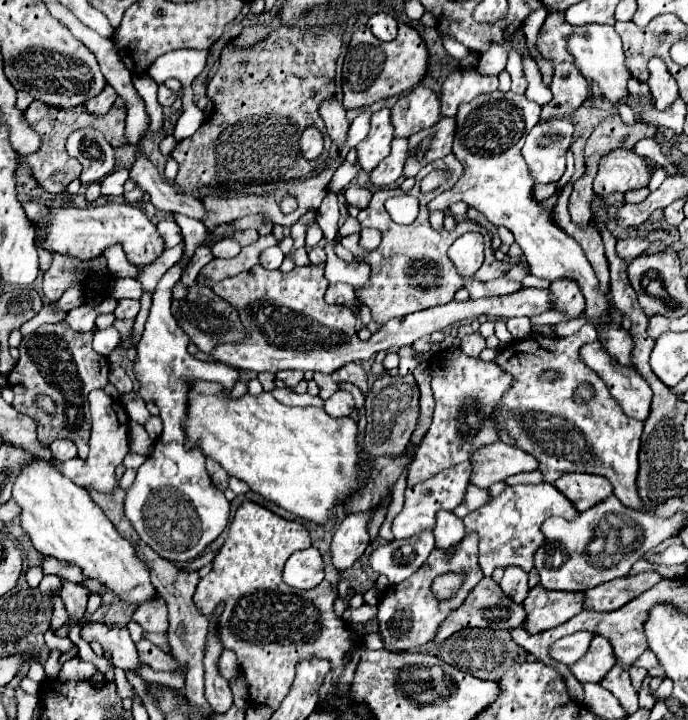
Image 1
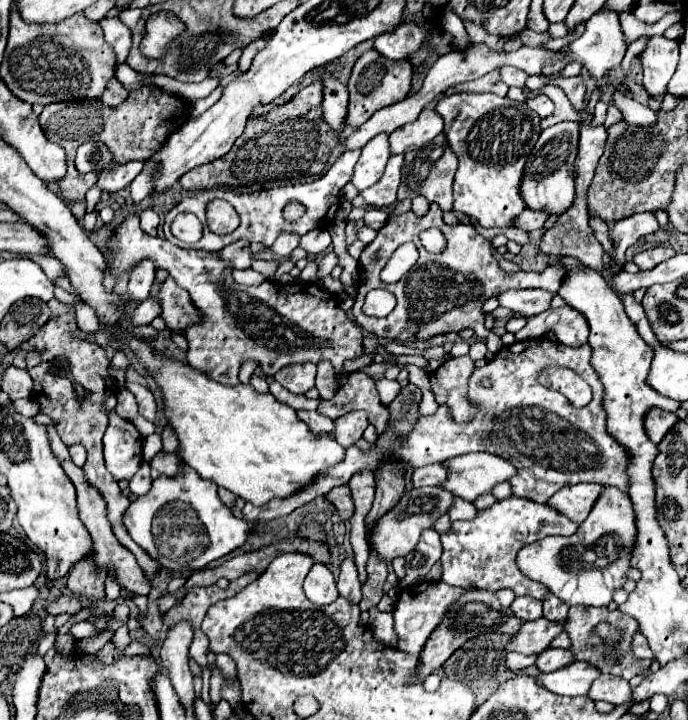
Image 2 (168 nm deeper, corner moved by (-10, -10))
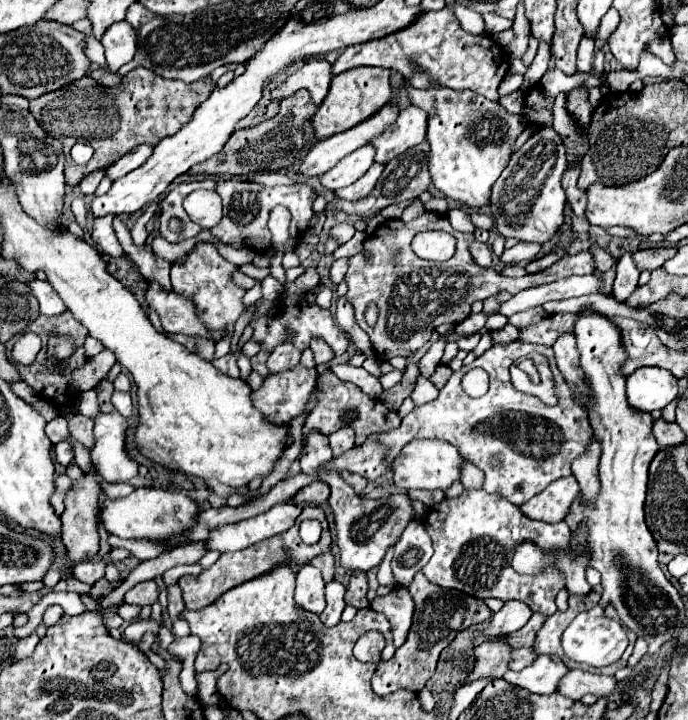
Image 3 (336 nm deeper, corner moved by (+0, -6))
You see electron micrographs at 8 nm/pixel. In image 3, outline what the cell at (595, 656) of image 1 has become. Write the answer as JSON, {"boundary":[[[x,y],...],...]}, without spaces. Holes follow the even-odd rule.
{"boundary":[[[539,656],[533,664],[519,672],[505,672],[505,680],[513,686],[525,688],[535,694],[553,694],[561,674],[567,674],[567,666],[559,656]]]}

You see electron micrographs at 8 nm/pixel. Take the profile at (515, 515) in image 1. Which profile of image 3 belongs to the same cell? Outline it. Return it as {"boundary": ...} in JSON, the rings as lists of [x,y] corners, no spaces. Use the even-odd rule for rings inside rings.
{"boundary":[[[463,490],[459,498],[445,498],[439,504],[427,508],[423,520],[425,530],[431,536],[435,554],[429,564],[423,568],[423,574],[429,582],[441,588],[453,588],[465,592],[473,598],[499,598],[503,602],[519,600],[525,602],[533,612],[551,616],[557,612],[555,596],[565,586],[565,578],[557,568],[547,568],[537,576],[517,574],[511,566],[513,548],[523,542],[533,542],[545,552],[553,550],[571,550],[571,530],[565,522],[545,524],[533,522],[521,514],[519,506],[513,506],[505,498],[487,494],[485,490]]]}

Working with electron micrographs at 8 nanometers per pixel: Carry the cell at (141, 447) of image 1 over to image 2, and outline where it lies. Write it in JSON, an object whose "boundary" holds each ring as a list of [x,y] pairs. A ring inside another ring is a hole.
{"boundary":[[[159,452],[155,454],[155,458],[151,460],[151,468],[155,468],[159,474],[167,474],[167,476],[173,476],[177,474],[179,470],[179,460],[175,454],[169,454],[169,452]]]}

